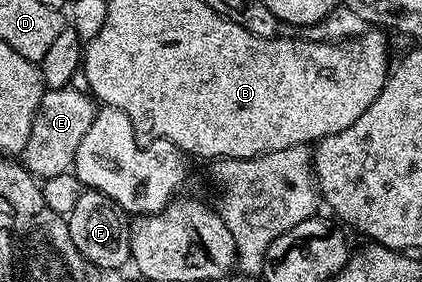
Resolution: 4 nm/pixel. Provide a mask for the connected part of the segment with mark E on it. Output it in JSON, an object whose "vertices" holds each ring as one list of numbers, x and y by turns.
{"vertices":[[74,88,46,89,42,94,32,131,28,135,28,143,20,154,21,164,25,165,26,170,36,179,71,172,76,151,80,147,80,139,84,139,88,127,92,127,96,112,95,98,81,88]]}

